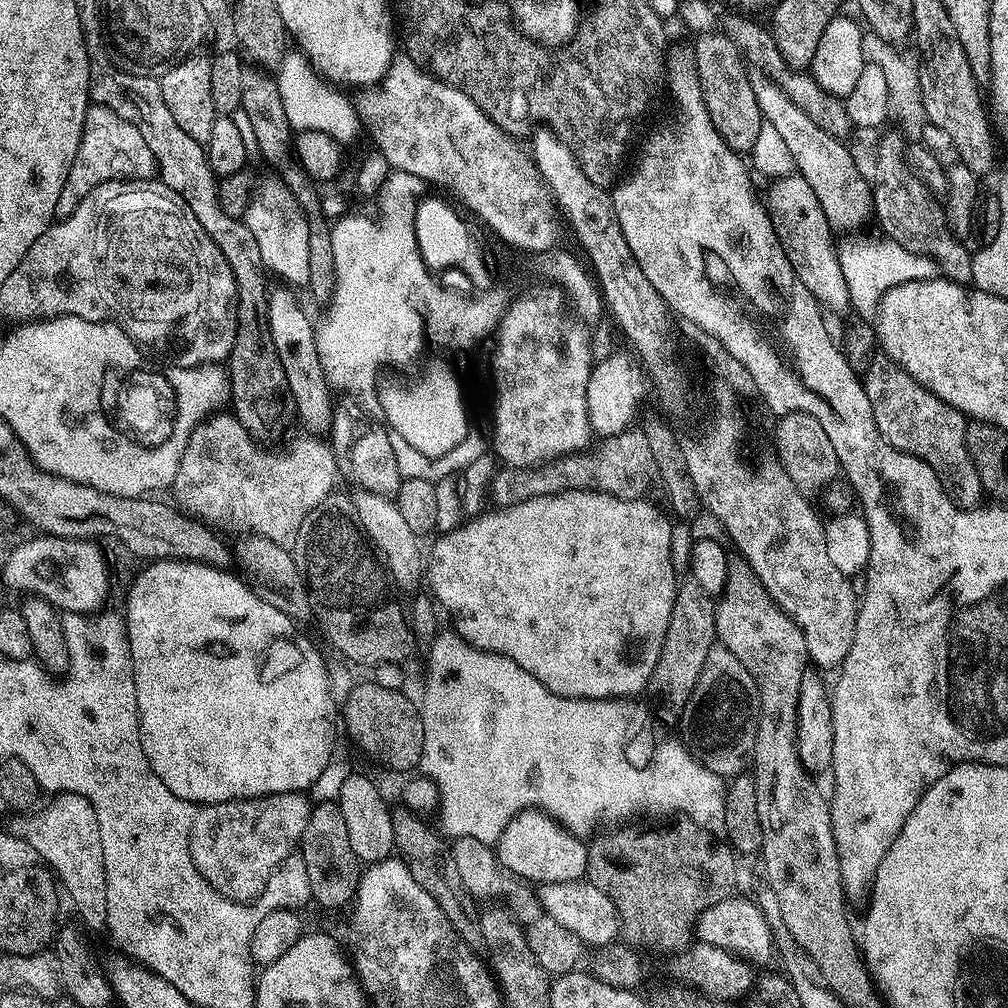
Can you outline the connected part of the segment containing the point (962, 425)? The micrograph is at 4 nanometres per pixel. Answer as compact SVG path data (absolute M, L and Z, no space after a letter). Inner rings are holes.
M883 354L877 356L877 360L870 361L868 369L862 372L862 379L866 398L870 398L870 406L874 410L874 426L878 426L878 434L890 446L926 462L926 466L938 474L944 493L957 506L977 507L985 490L966 446L968 420L954 406L942 402L942 398L906 374L906 370L898 367L893 360Z

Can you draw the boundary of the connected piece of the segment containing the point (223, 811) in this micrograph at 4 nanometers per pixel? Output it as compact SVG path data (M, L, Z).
M283 792L273 796L255 796L253 800L231 800L221 804L205 804L197 811L194 826L190 830L190 854L194 866L222 894L231 900L251 902L270 882L276 869L297 851L306 822L310 818L313 805L308 804L307 795L299 792Z

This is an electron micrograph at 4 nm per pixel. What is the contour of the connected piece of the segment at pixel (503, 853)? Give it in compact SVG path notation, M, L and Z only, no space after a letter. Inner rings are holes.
M526 808L510 818L494 845L494 851L501 868L532 886L583 880L588 871L587 843L538 808Z

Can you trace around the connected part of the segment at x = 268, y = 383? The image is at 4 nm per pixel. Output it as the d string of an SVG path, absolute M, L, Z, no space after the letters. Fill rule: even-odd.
M104 56L91 57L88 91L91 103L101 104L117 118L136 127L138 134L142 134L142 138L146 140L150 154L156 159L159 183L183 200L185 208L194 214L194 218L198 218L202 230L210 234L214 246L218 246L218 250L222 252L222 258L226 258L236 283L236 333L234 346L226 361L231 411L252 436L272 436L284 420L288 383L268 329L268 300L266 283L264 284L266 269L258 244L243 219L222 210L218 198L218 177L210 170L205 145L194 142L194 138L190 138L190 134L186 134L186 130L182 130L178 122L174 122L166 102L162 102L159 79L154 76L136 76L109 60Z

